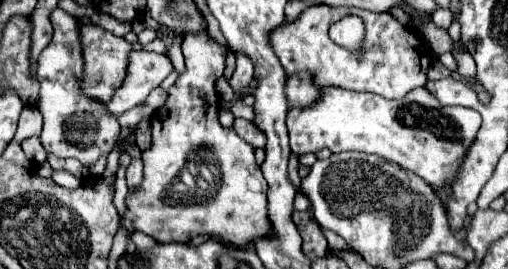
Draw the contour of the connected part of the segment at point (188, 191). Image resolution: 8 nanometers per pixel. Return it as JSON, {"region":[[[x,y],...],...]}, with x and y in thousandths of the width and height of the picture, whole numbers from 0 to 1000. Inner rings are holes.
{"region":[[[404,82],[404,119],[380,134],[360,134],[360,208],[364,208],[364,268],[348,290],[348,305],[333,327],[329,379],[301,416],[297,431],[297,550],[281,558],[281,677],[274,699],[258,699],[246,736],[250,788],[238,810],[242,848],[254,877],[274,855],[309,900],[368,900],[380,877],[411,870],[415,885],[435,885],[447,907],[467,922],[490,922],[502,885],[530,877],[533,833],[526,810],[526,684],[514,625],[502,610],[502,558],[478,513],[463,498],[459,476],[439,476],[431,461],[431,357],[423,335],[427,290],[439,283],[443,216],[451,178],[427,164]],[[360,632],[372,632],[380,654],[380,691],[364,684]],[[411,654],[431,654],[431,691],[423,699]]]}

